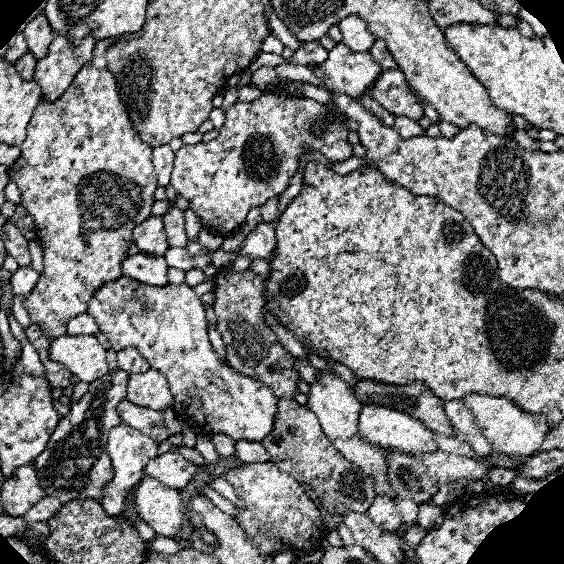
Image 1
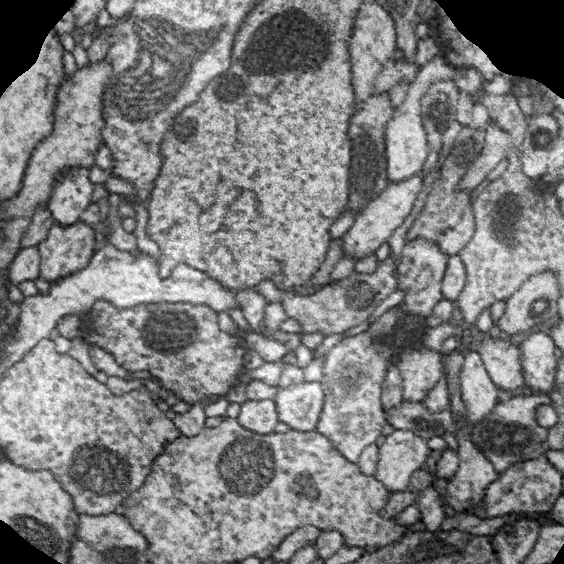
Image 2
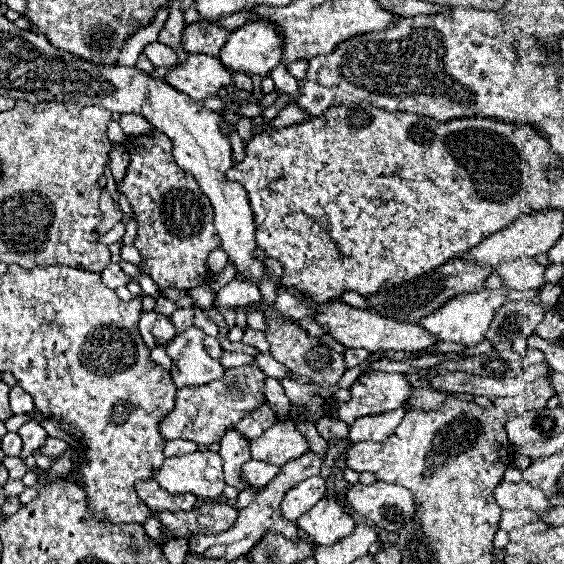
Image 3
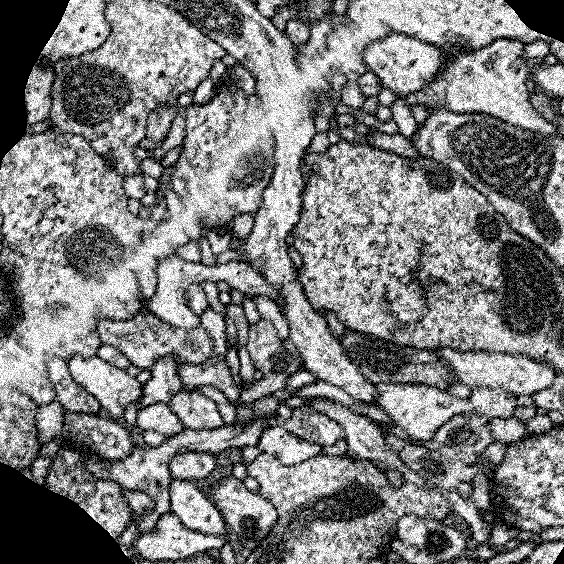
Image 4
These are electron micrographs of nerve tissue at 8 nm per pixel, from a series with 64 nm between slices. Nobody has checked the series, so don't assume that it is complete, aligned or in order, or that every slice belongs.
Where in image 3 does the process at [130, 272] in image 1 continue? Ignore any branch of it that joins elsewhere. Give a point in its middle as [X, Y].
[193, 367]

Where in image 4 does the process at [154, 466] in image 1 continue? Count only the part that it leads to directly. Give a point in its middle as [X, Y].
[191, 505]

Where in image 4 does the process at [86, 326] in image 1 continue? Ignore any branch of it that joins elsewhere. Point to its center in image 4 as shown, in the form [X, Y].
[110, 354]

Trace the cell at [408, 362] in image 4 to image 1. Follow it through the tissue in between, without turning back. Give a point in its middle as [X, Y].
[417, 401]

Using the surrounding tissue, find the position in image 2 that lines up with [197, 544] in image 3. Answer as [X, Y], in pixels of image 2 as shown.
[459, 493]

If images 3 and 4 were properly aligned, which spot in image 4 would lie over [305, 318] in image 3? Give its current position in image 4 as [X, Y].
[288, 319]

